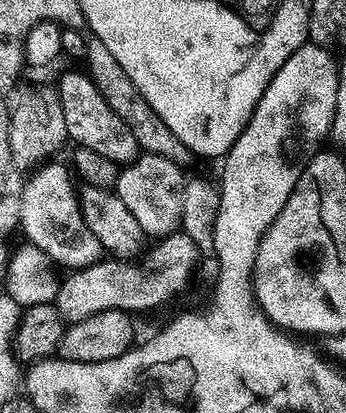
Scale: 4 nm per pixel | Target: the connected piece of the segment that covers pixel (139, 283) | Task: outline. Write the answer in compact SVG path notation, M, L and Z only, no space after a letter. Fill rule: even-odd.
M183 230L171 232L153 244L156 245L153 248L151 245L139 262L101 258L95 264L69 271L68 277L64 276L59 281L55 301L62 319L68 324L76 324L82 318L90 318L106 310L137 314L174 299L187 286L196 263L201 263L200 251Z

